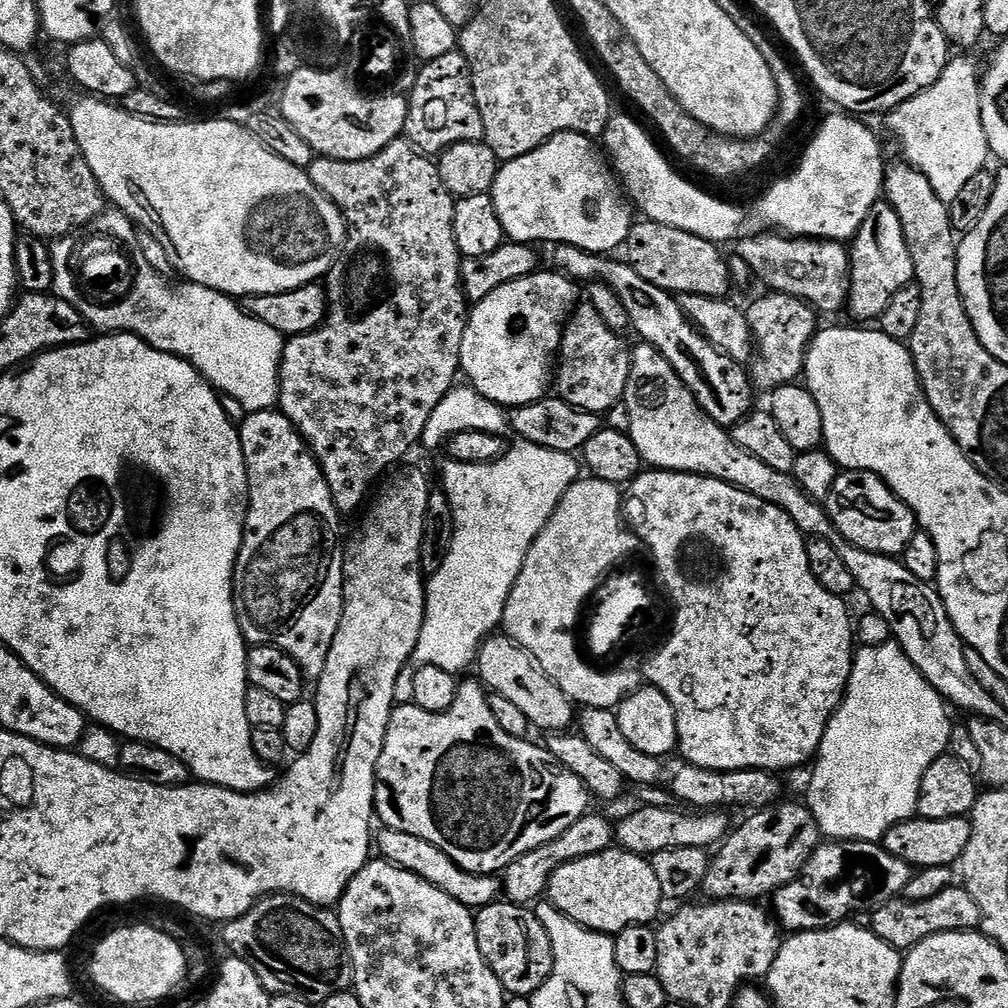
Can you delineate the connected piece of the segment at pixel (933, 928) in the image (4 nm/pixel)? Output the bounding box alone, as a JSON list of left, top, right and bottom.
[870,886,981,950]

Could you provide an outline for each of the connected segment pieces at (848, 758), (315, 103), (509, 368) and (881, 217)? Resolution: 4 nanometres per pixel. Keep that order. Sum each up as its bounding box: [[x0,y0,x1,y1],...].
[[806,642,954,842],[281,72,408,160],[460,270,582,409],[847,202,916,321]]

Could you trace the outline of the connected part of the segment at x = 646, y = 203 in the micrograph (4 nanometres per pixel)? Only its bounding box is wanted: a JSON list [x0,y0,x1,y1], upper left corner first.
[602,114,737,240]

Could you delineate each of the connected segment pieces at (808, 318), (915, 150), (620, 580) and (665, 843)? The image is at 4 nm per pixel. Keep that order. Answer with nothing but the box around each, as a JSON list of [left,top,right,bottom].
[[746,291,818,390],[886,54,990,202],[502,478,696,709],[614,807,730,858]]

